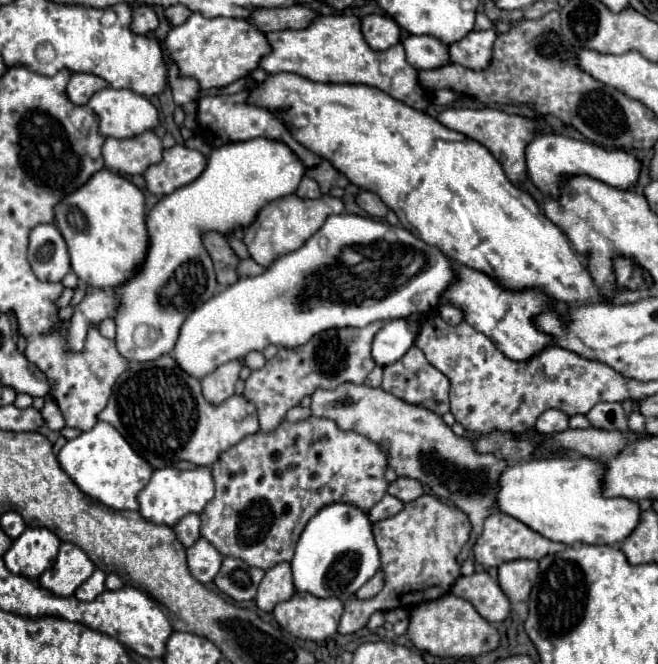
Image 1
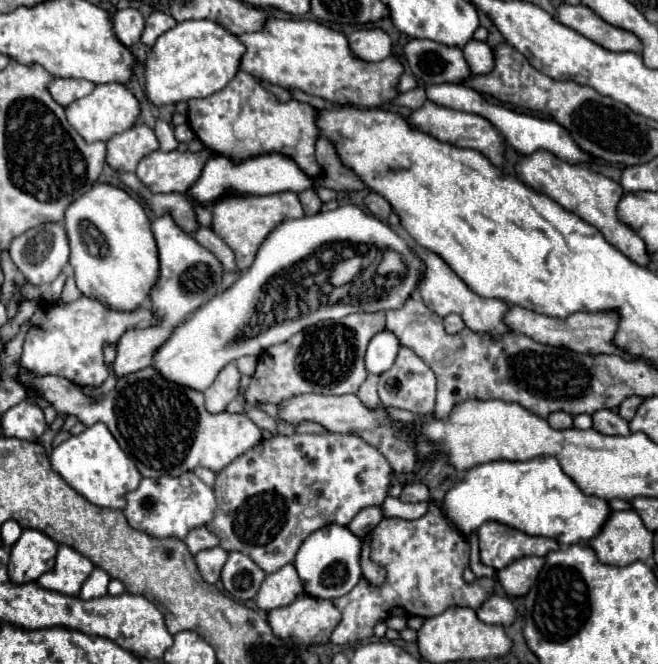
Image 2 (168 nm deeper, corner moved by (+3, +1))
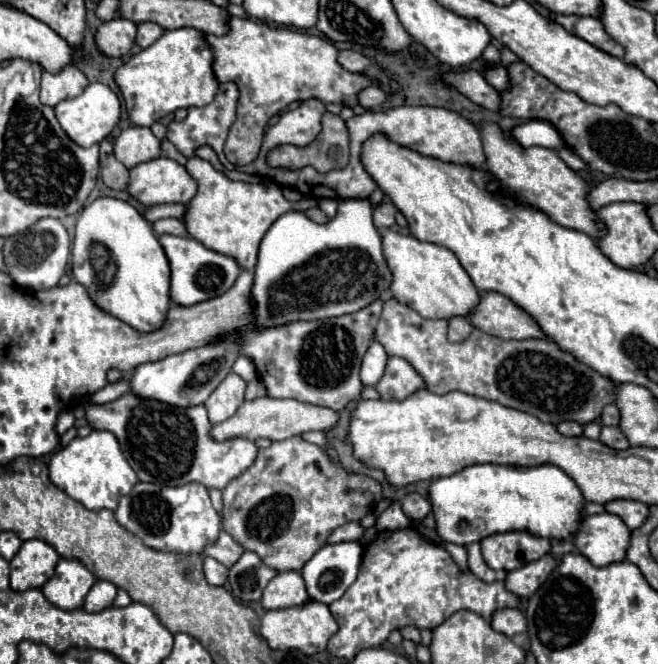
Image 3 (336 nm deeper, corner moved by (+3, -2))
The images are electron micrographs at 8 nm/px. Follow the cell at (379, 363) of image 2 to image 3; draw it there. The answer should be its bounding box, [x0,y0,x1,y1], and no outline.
[360,341,388,385]

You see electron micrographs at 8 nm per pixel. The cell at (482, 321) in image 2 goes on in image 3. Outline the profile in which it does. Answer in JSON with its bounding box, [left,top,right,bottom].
[382,229,480,319]

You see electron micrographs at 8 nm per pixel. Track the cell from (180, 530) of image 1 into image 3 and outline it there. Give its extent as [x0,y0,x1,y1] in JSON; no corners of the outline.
[204,531,244,567]

